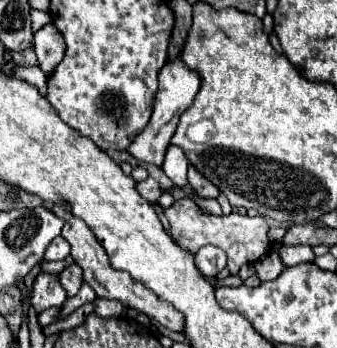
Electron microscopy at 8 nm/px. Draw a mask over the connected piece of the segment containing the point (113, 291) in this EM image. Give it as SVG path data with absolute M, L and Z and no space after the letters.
M53 207L51 211L65 221L61 235L69 241L69 245L71 245L71 257L83 269L83 279L85 279L85 283L91 285L91 289L97 293L97 297L121 301L125 307L131 307L135 311L145 313L149 319L165 325L171 331L181 331L183 329L183 315L179 315L179 311L175 311L169 303L163 303L161 299L157 299L157 295L153 291L147 291L145 287L139 287L137 283L131 283L131 277L125 271L119 273L119 271L111 269L109 259L107 259L107 253L103 251L103 247L97 243L95 235L91 235L91 229L81 219L75 219L67 211L67 207Z

